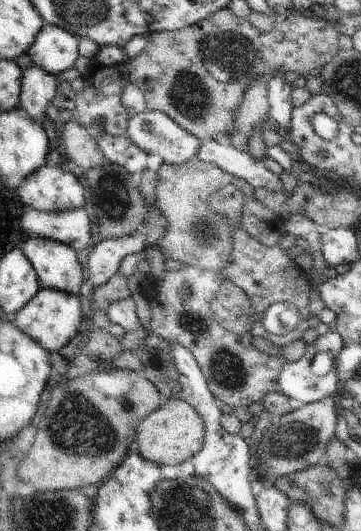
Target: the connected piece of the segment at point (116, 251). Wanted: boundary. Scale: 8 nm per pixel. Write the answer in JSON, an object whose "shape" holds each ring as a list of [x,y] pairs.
{"shape":[[[141,225],[134,234],[126,238],[105,239],[94,246],[95,248],[91,250],[89,258],[87,258],[89,261],[87,262],[88,280],[93,284],[93,287],[97,288],[105,285],[118,272],[125,256],[145,250],[147,236],[145,226]]]}

